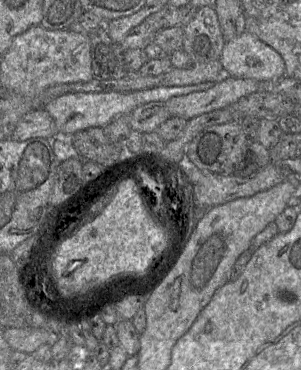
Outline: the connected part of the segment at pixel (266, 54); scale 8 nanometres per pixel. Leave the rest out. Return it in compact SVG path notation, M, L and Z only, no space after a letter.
M248 31L225 41L220 62L226 76L273 82L285 75L282 56Z

